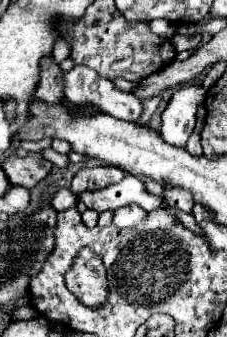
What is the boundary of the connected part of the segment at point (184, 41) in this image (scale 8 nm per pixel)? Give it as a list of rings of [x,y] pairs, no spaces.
[[[177,34],[177,36],[171,38],[171,44],[175,46],[177,52],[179,50],[193,50],[195,46],[199,46],[199,42],[201,42],[201,34],[195,34],[195,36],[181,36],[181,34]]]

